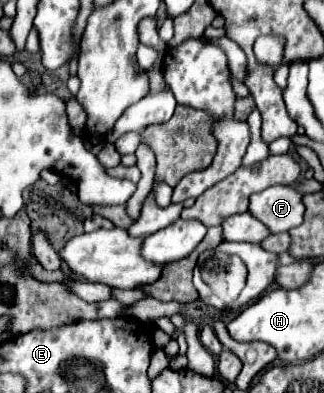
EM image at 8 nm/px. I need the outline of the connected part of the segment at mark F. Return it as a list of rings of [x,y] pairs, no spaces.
[[[275,185],[249,199],[249,213],[263,221],[271,233],[283,233],[303,223],[303,193],[295,185]]]

